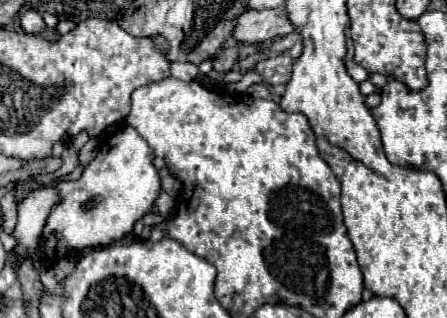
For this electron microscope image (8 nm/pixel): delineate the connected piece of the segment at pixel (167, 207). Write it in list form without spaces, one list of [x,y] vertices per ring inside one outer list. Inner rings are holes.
[[[161,191],[161,193],[159,193],[159,197],[157,197],[157,201],[155,201],[155,205],[157,205],[159,213],[167,219],[167,217],[171,217],[171,215],[173,215],[175,199],[173,199],[173,197],[169,197],[165,191]]]

